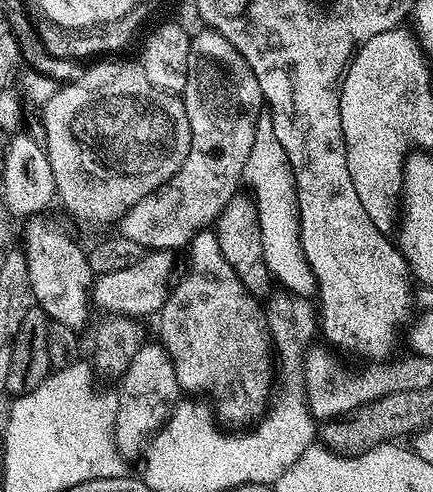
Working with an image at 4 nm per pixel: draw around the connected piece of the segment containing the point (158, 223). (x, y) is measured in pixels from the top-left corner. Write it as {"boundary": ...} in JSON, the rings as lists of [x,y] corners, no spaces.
{"boundary":[[[201,29],[202,31],[194,31],[190,40],[190,52],[188,53],[188,81],[184,85],[184,89],[180,92],[180,98],[184,109],[188,113],[188,125],[190,126],[190,148],[188,149],[188,157],[184,157],[184,161],[180,165],[180,169],[176,169],[176,173],[169,181],[158,188],[154,194],[144,197],[132,207],[130,212],[120,221],[120,234],[128,237],[132,241],[136,241],[136,245],[140,245],[144,249],[151,251],[172,251],[177,252],[178,247],[185,248],[190,242],[195,232],[205,230],[210,224],[217,220],[222,214],[222,210],[228,206],[239,194],[238,186],[241,188],[244,183],[246,174],[246,162],[248,161],[248,153],[252,153],[252,145],[254,144],[254,122],[258,119],[260,112],[264,107],[264,100],[260,93],[260,85],[256,81],[256,77],[252,73],[252,69],[248,65],[248,61],[244,61],[244,57],[229,43],[228,40],[218,31],[209,29]]]}

